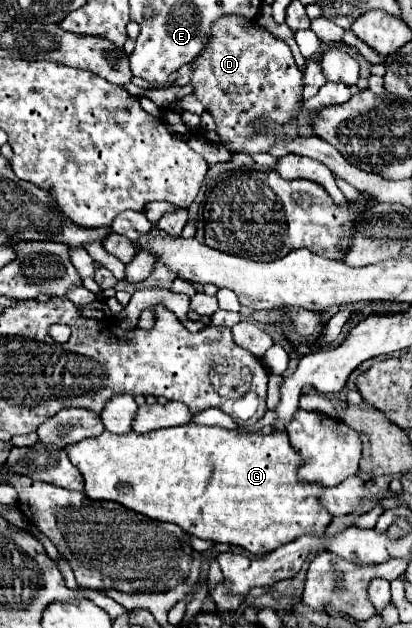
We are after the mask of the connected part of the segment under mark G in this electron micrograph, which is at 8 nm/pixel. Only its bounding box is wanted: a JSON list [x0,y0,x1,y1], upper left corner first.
[65,423,333,555]

